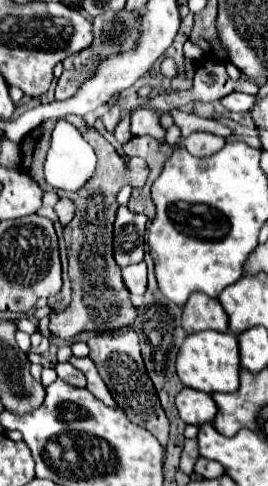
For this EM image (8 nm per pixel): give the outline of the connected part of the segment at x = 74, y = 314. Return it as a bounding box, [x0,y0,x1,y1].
[49,116,149,340]

